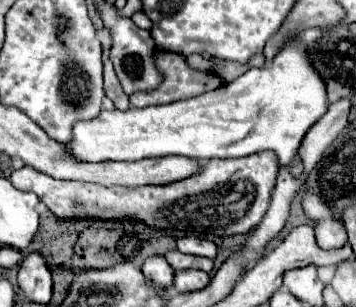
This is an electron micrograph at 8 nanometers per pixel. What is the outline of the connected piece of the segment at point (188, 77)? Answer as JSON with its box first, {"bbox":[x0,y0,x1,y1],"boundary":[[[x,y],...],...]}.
{"bbox":[130,50,216,108],"boundary":[[[162,50],[156,52],[158,52],[158,68],[166,72],[166,84],[162,84],[158,92],[142,92],[142,94],[138,92],[138,96],[130,96],[130,104],[134,108],[170,104],[174,100],[192,98],[196,94],[216,88],[216,86],[206,86],[210,74],[188,68],[184,56],[178,56],[174,52],[162,52]]]}

